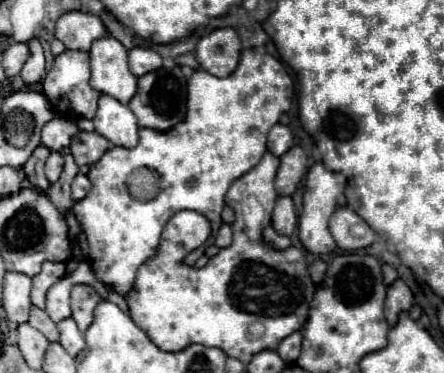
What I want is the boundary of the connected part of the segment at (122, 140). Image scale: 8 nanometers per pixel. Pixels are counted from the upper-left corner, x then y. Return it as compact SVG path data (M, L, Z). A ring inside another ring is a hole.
M101 95L99 99L99 109L93 117L93 125L95 131L101 133L103 137L107 137L107 141L111 141L117 147L135 147L139 143L139 125L137 125L137 117L131 113L131 109L123 103L119 103L117 99L109 97L109 95Z

